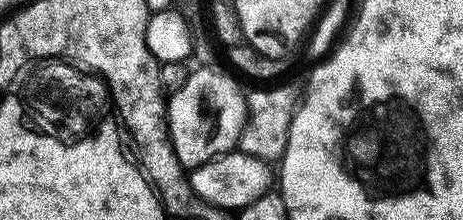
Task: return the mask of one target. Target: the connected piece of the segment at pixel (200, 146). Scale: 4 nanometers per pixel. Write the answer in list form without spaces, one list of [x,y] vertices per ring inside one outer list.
[[[214,66],[191,69],[188,80],[184,80],[184,88],[169,95],[166,121],[170,123],[170,139],[182,166],[203,166],[237,147],[246,123],[247,91],[241,90],[239,79],[230,74]]]

